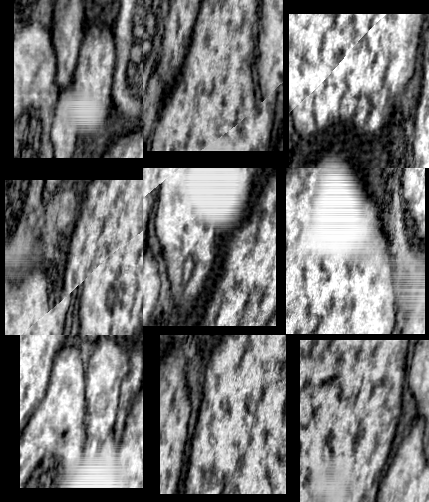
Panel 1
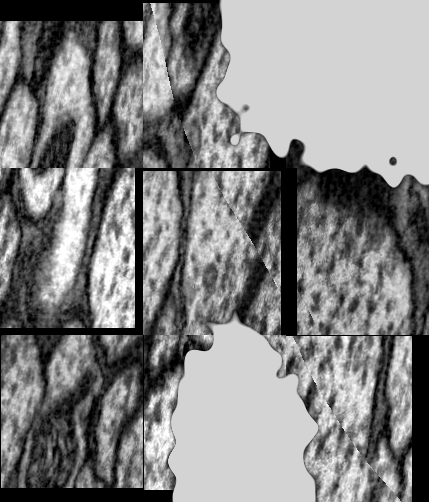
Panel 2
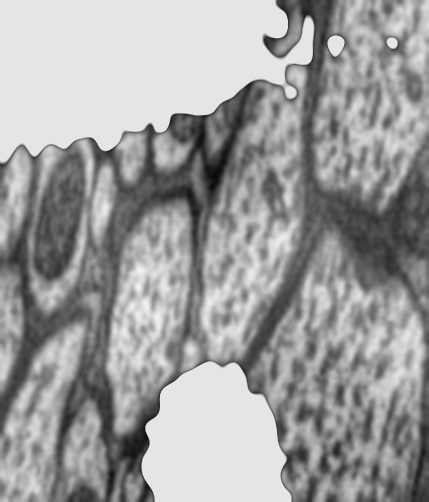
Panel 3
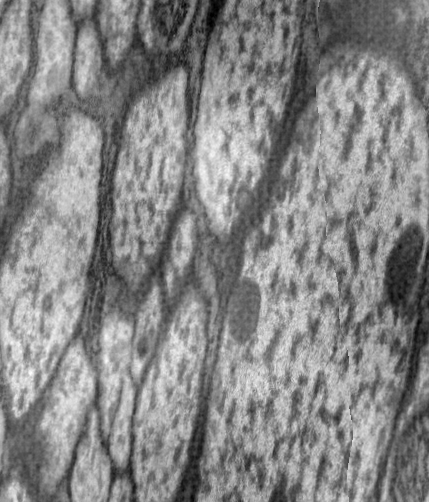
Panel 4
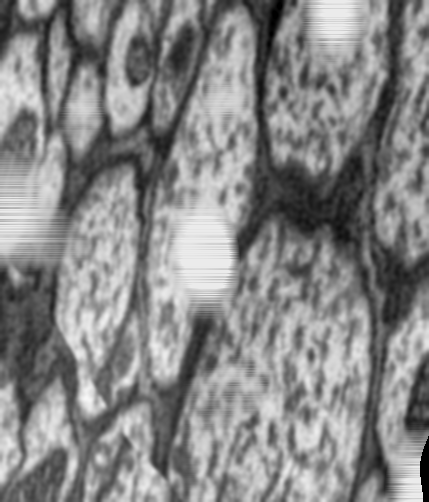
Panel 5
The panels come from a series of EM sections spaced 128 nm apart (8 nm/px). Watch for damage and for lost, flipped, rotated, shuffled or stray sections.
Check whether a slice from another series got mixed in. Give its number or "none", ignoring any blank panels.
none

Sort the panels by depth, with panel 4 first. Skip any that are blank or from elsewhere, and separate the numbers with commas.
4, 1, 3, 5, 2

